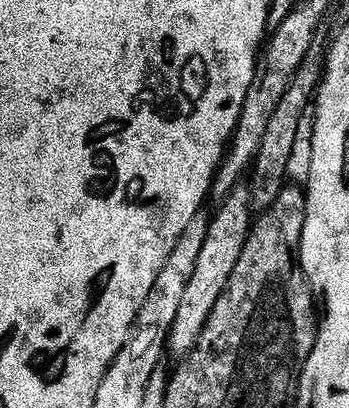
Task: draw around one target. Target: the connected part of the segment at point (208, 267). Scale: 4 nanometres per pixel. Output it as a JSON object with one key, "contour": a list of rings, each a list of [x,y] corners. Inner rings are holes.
{"contour":[[[242,184],[235,187],[230,194],[220,203],[221,206],[209,220],[207,228],[207,244],[203,244],[203,253],[199,255],[199,260],[195,263],[195,272],[191,275],[191,284],[187,284],[187,292],[183,300],[179,303],[179,313],[175,315],[175,324],[169,333],[169,345],[167,347],[170,355],[174,354],[177,360],[185,357],[193,351],[193,346],[197,343],[197,338],[203,332],[203,324],[207,324],[207,316],[211,316],[211,311],[215,308],[219,296],[223,296],[223,288],[227,288],[227,280],[231,280],[231,272],[235,272],[235,264],[239,264],[239,256],[243,256],[243,248],[249,239],[249,232],[253,228],[255,221],[255,211],[253,209],[253,199],[249,193],[248,185]]]}

